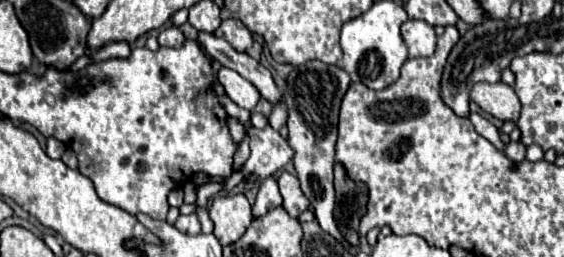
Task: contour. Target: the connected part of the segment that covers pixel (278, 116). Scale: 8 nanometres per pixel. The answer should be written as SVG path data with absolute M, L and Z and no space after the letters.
M277 101L277 105L273 105L271 115L269 115L269 125L279 131L283 137L287 137L287 109L285 109L285 101Z

